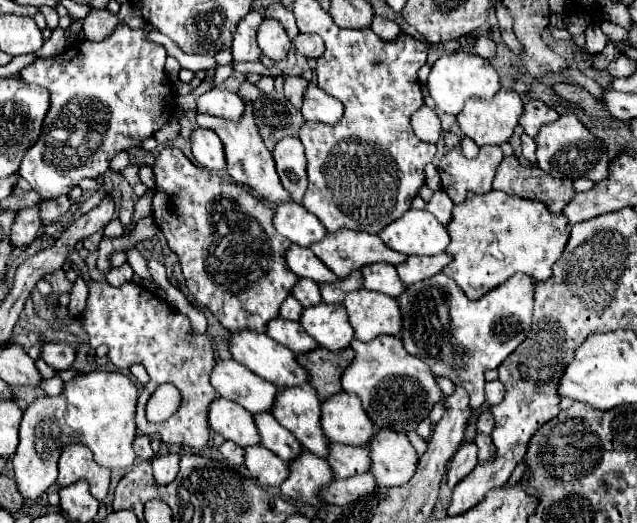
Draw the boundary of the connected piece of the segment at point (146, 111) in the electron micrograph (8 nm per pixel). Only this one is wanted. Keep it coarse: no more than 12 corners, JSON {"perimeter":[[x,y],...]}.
{"perimeter":[[119,24],[21,70],[51,96],[41,202],[169,122],[165,48]]}

